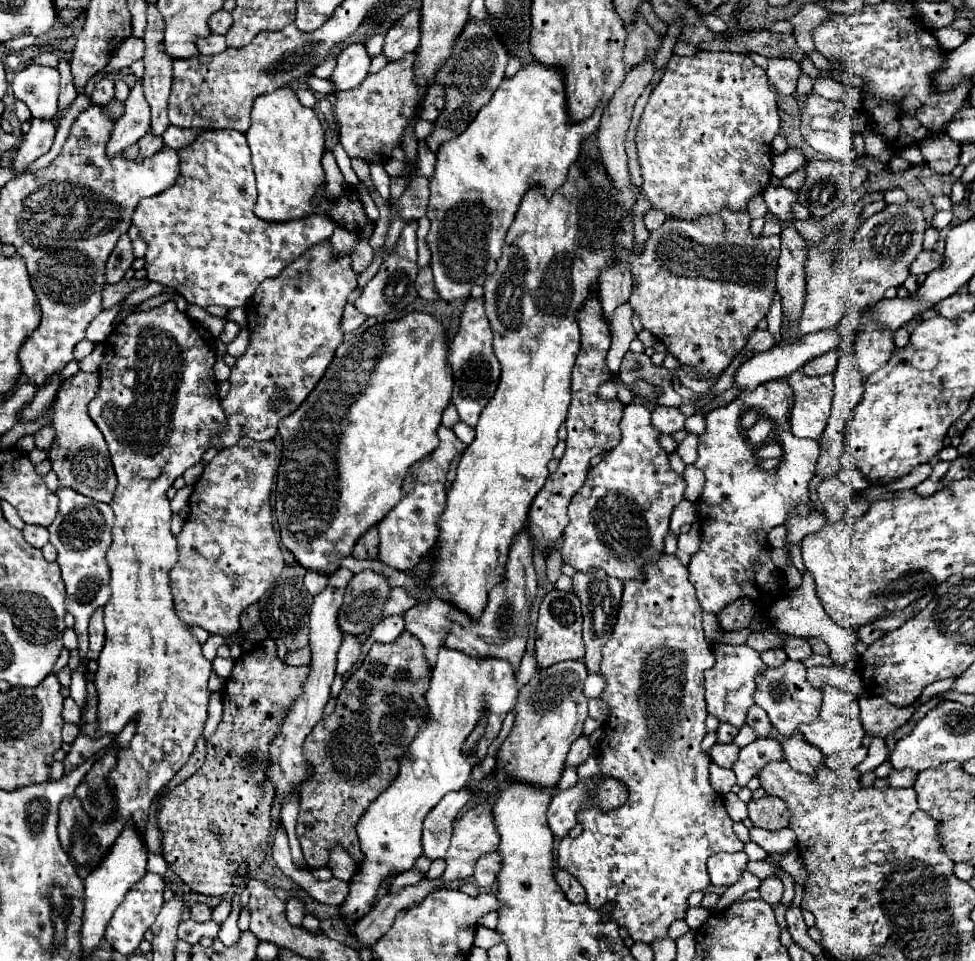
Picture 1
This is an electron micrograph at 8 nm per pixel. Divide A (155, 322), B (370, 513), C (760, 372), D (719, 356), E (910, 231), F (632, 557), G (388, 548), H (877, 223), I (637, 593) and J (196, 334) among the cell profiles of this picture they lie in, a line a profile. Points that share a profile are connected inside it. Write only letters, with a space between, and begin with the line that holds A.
A J
B
C
D
E H
F
G
I

